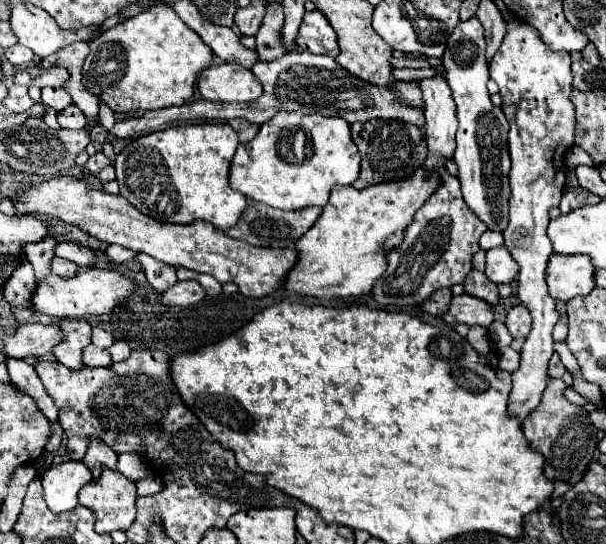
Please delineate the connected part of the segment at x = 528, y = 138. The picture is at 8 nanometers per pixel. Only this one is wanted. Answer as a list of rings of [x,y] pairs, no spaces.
[[[509,22],[507,34],[491,60],[491,78],[499,86],[503,98],[503,112],[509,126],[509,224],[503,232],[505,248],[521,266],[517,296],[533,316],[533,330],[521,348],[521,366],[513,372],[513,390],[509,398],[509,412],[523,420],[539,402],[547,386],[547,362],[553,354],[553,326],[559,320],[555,302],[549,296],[545,282],[547,260],[553,254],[547,236],[549,210],[559,206],[565,188],[563,154],[575,140],[575,108],[569,100],[573,90],[571,58],[567,52],[553,52],[541,40],[539,32],[529,24]]]

